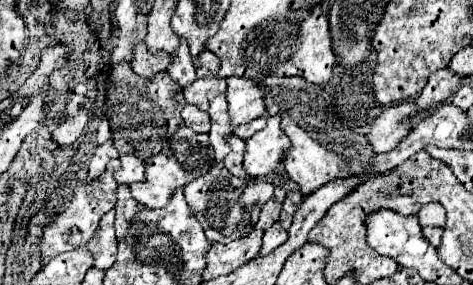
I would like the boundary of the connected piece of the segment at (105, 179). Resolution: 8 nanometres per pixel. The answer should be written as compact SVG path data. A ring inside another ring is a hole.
M112 159L106 169L105 173L93 181L93 183L85 183L85 185L79 185L71 203L65 207L65 211L61 215L55 217L55 221L51 225L45 227L43 231L43 241L41 241L41 255L51 259L63 251L71 251L79 245L85 245L91 235L95 233L97 225L99 225L99 219L101 215L105 215L109 209L115 207L115 189L117 189L117 183L113 179L113 167L119 169L121 167L119 159Z

